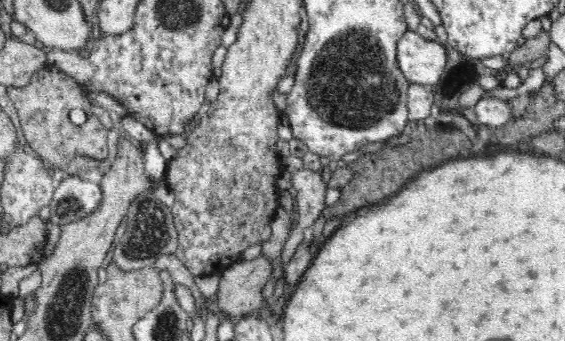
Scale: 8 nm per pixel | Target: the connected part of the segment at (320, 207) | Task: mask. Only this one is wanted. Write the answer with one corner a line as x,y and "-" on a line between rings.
301,168
292,175
292,186
297,190
295,198
295,212
297,224
288,233
287,242
280,255
278,266
286,267
295,254
298,246
308,235
307,231
315,224
325,210
325,192
327,182
319,172

